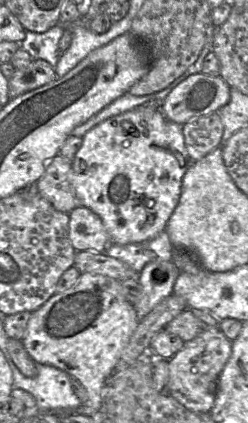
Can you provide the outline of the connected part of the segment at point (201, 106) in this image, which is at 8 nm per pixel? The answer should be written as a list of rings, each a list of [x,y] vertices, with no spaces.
[[[194,74],[164,98],[161,111],[170,121],[183,125],[217,112],[229,102],[230,89],[220,76]]]

